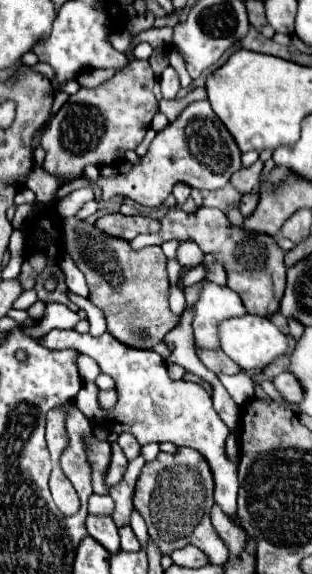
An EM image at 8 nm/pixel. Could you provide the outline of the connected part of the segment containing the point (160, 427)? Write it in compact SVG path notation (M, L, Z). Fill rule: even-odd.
M50 330L40 342L46 348L72 348L80 354L86 354L98 362L104 374L114 378L118 402L114 404L114 408L110 408L110 412L100 406L99 388L95 383L85 383L78 393L78 409L88 416L92 426L103 426L118 435L128 432L138 440L140 446L152 442L172 442L176 446L198 450L202 456L206 456L206 462L214 474L214 502L222 506L230 518L234 518L238 494L238 462L226 456L226 438L230 434L228 426L220 420L220 416L212 408L210 394L200 384L170 380L166 362L158 352L124 346L108 332L100 338L94 338L90 334L78 334L76 330Z

